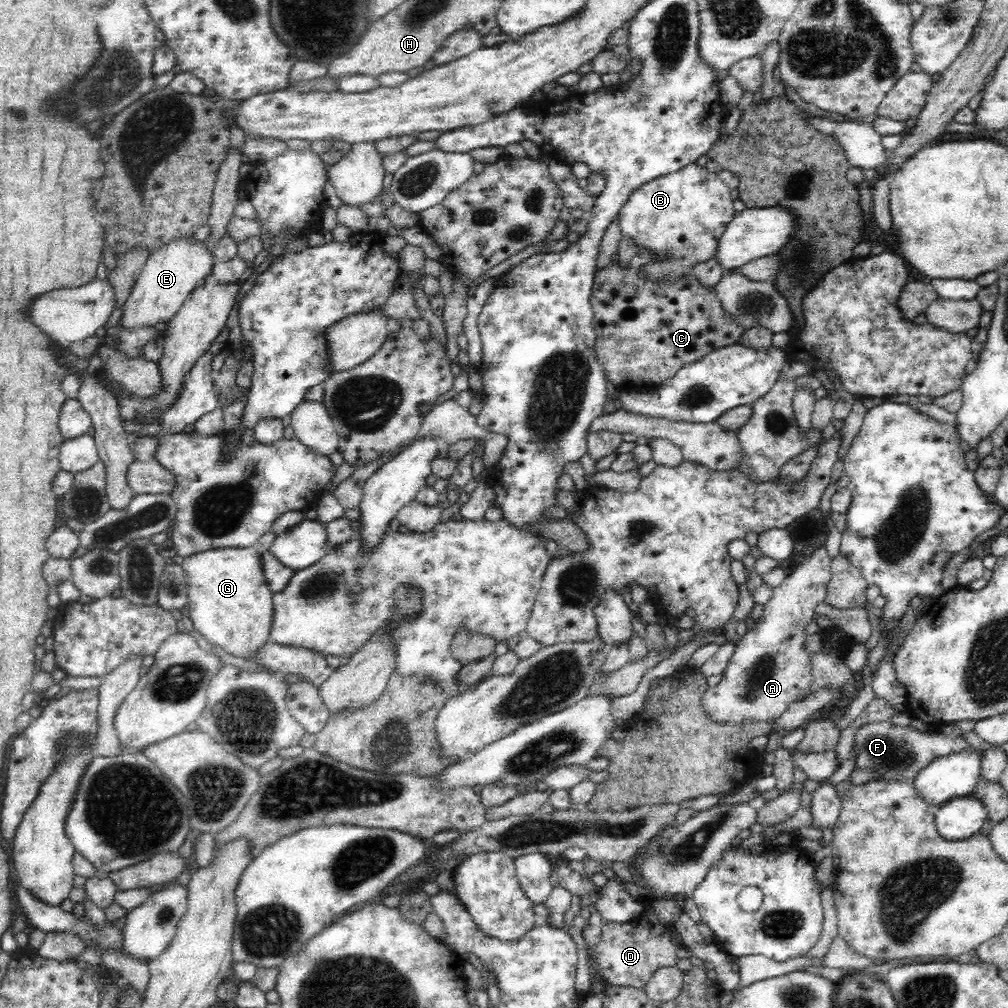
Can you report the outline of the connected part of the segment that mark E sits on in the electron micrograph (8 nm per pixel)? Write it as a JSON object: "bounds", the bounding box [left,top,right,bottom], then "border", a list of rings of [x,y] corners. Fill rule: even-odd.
{"bounds":[119,236,215,329],"border":[[[180,236],[176,240],[158,248],[147,258],[140,277],[136,280],[129,297],[122,307],[122,315],[119,324],[124,329],[155,328],[157,324],[168,324],[173,316],[176,316],[184,300],[207,278],[211,277],[211,270],[215,259],[211,252],[207,251],[205,242],[192,242],[191,236]]]}

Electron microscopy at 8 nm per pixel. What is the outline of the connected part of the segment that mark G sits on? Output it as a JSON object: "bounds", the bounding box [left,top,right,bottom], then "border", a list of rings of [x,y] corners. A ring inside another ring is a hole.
{"bounds":[181,546,274,661],"border":[[[257,546],[209,549],[208,552],[188,556],[181,565],[187,580],[187,606],[194,629],[206,638],[212,648],[220,648],[230,656],[250,661],[265,645],[272,642],[274,594],[263,575],[259,554],[260,549]]]}

